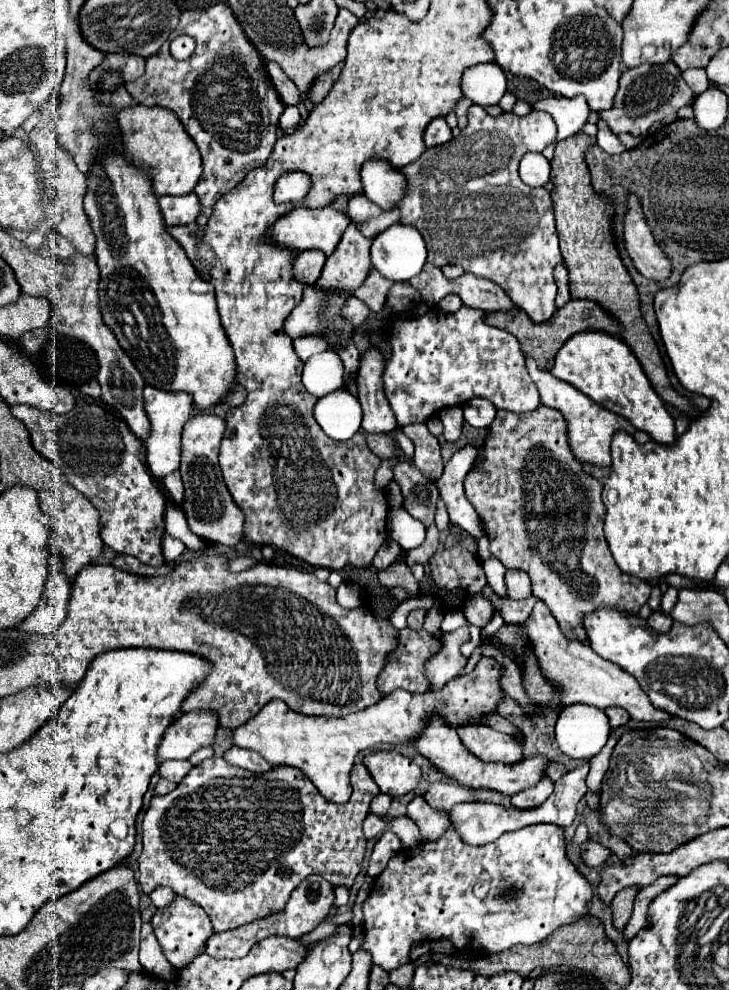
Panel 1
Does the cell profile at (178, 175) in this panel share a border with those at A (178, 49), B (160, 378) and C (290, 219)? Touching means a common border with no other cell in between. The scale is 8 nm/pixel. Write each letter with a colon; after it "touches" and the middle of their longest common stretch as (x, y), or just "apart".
A: apart
B: touches (138, 165)
C: apart

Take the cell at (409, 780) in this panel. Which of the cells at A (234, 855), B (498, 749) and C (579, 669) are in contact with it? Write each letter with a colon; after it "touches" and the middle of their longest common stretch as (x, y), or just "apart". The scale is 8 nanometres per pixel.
A: touches (371, 776)
B: apart
C: apart

